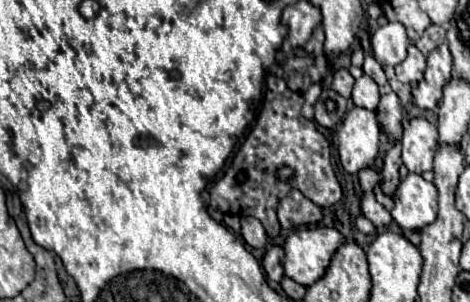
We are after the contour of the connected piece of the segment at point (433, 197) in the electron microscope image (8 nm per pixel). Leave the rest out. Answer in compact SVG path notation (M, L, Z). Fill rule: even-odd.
M409 173L407 179L401 181L395 197L395 209L391 211L393 219L397 221L397 225L401 229L409 229L409 231L421 231L425 225L433 223L437 217L437 187L429 181L425 181L421 175L417 173Z

